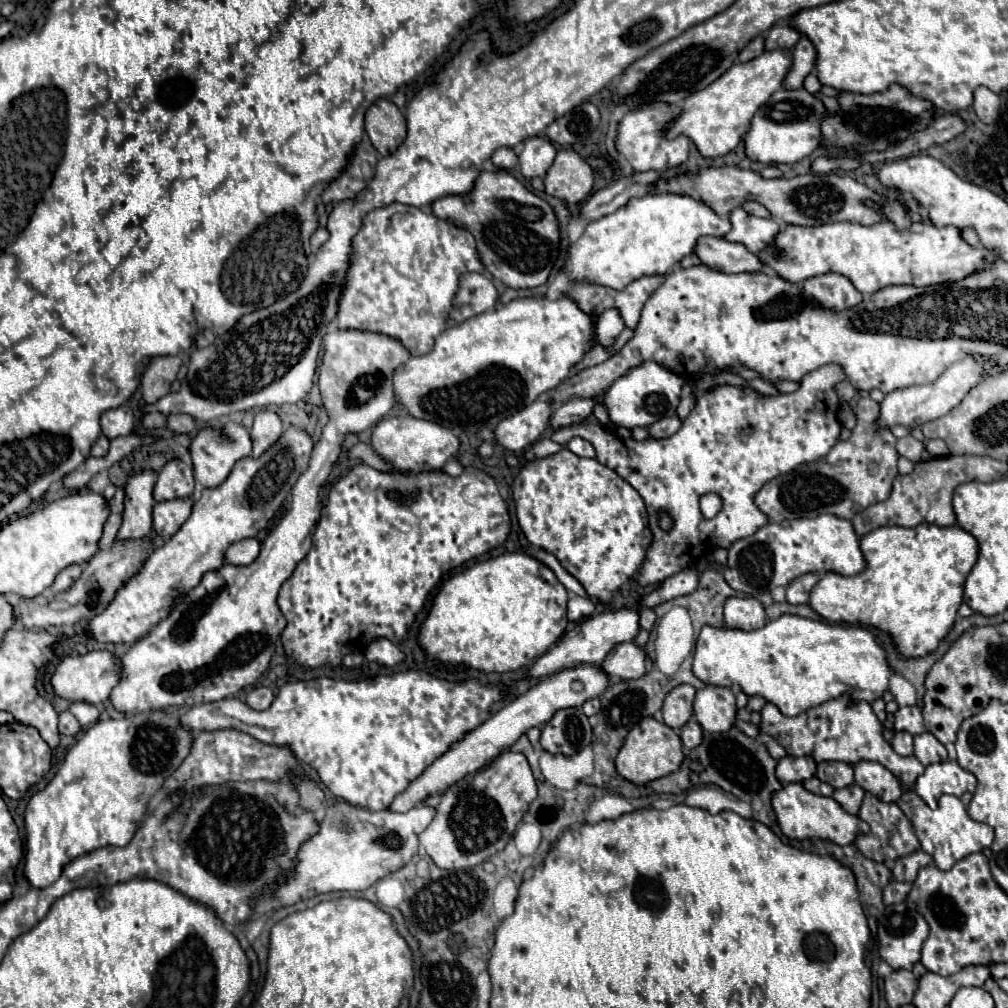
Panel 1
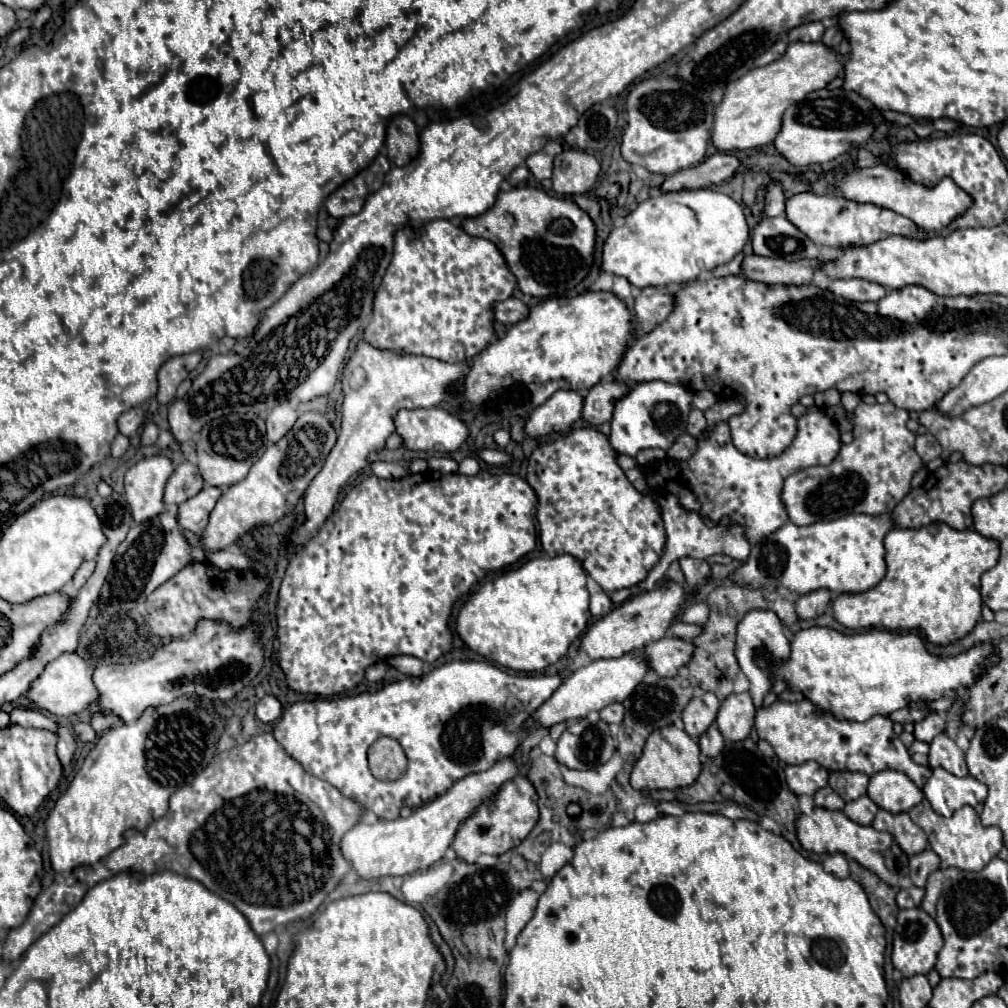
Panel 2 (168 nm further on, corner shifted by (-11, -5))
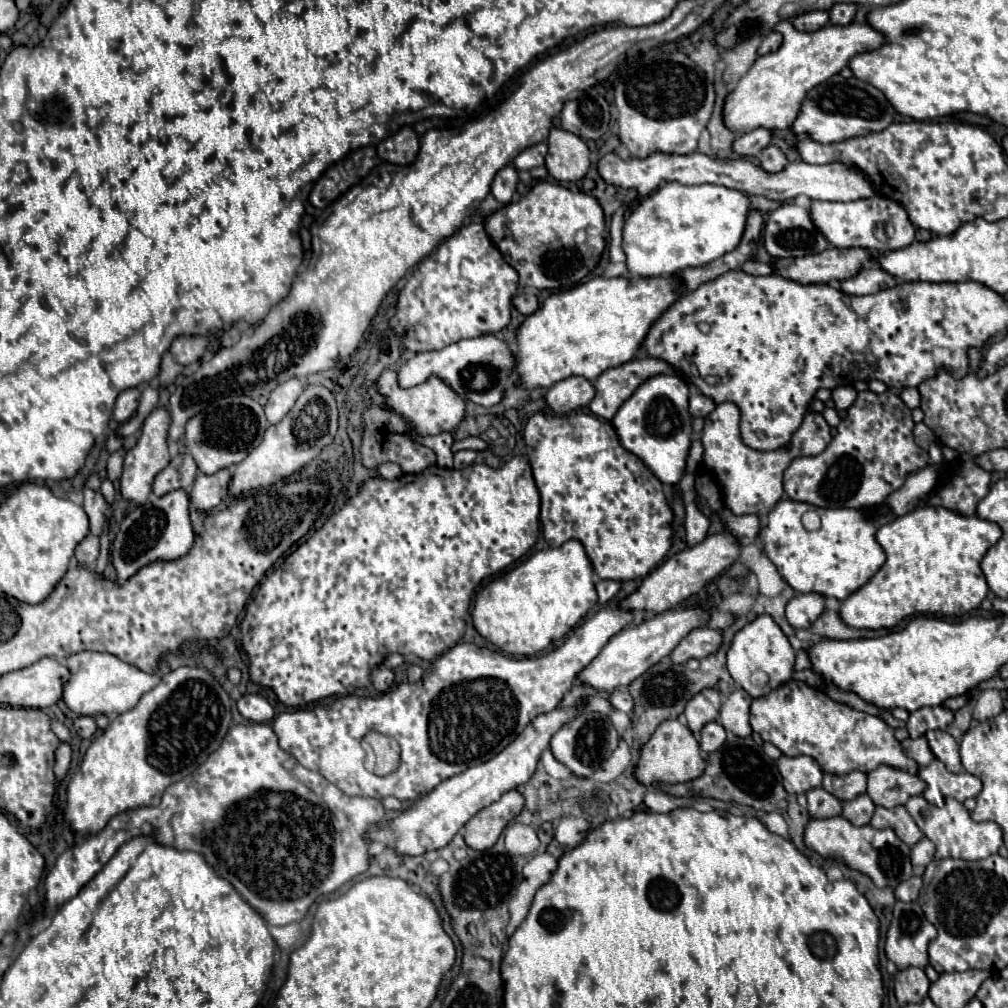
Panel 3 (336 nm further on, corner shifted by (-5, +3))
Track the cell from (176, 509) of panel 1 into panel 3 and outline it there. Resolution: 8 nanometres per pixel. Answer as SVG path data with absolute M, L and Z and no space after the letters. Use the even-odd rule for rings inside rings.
M222 469L222 473L196 477L196 481L188 493L194 509L204 513L204 511L210 511L216 505L220 505L222 499L226 499L226 495L228 495L228 481L230 481L228 469Z

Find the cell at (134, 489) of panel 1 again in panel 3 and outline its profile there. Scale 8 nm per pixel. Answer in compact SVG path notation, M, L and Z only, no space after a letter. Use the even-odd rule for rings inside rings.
M156 407L156 409L146 417L144 427L142 427L142 435L140 435L136 447L126 453L124 471L122 471L122 477L120 477L120 493L122 493L122 497L124 497L126 501L136 503L136 505L146 503L146 501L148 501L148 495L152 493L154 477L170 463L170 451L168 451L168 423L170 423L168 411Z

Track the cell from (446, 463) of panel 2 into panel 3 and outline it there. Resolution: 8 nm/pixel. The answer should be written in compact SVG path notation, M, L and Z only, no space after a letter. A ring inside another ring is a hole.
M468 437L461 441L456 441L452 445L452 452L457 452L462 449L471 449L474 451L483 451L488 448L488 444L479 437Z

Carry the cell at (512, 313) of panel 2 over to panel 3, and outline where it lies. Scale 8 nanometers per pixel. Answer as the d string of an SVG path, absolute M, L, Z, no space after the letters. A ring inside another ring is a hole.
M520 293L512 297L512 305L522 313L522 315L530 315L538 309L538 299L534 293Z

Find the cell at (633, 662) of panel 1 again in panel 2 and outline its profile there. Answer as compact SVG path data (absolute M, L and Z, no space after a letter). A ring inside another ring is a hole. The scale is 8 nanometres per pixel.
M664 637L644 647L644 653L650 669L656 671L660 677L676 677L678 669L694 657L694 643L678 637Z

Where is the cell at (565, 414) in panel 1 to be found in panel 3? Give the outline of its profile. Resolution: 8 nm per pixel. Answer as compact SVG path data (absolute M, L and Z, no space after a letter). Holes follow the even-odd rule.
M640 355L624 365L604 371L594 381L596 395L590 409L594 411L594 415L610 421L610 417L614 417L614 413L618 411L618 405L622 405L622 401L630 397L630 393L634 393L634 389L642 381L646 381L646 377L654 377L658 373L678 373L678 371L674 371L668 363L648 355Z

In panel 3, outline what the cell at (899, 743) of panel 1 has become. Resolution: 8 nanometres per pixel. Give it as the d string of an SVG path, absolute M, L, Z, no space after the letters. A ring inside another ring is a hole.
M918 737L918 739L904 739L902 741L902 749L904 749L904 753L908 755L908 757L912 757L920 767L926 767L932 759L934 759L934 755L932 755L932 751L930 751L930 747L928 747L928 741L926 741L926 737Z

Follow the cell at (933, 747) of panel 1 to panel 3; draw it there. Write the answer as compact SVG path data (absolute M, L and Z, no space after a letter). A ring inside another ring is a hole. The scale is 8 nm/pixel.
M936 729L936 731L926 733L926 739L928 739L928 745L930 745L934 757L940 759L952 773L964 771L964 767L962 767L962 763L960 763L958 743L956 743L956 739L954 739L950 733Z

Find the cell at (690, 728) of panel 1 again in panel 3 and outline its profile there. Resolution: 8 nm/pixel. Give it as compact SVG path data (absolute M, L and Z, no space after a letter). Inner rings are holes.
M710 721L710 723L704 725L702 735L700 735L700 749L702 751L712 753L712 751L720 749L724 741L726 741L726 729L720 723Z

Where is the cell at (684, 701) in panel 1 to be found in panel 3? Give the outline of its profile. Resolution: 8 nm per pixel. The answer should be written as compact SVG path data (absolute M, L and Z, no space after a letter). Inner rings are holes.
M702 689L686 703L684 715L686 715L688 727L696 739L700 737L700 729L708 721L714 721L718 717L718 709L720 709L720 693L714 689Z

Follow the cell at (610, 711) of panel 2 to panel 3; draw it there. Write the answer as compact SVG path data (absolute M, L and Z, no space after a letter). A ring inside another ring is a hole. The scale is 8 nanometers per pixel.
M616 689L616 691L612 691L610 697L608 697L608 701L610 701L610 705L612 705L614 711L630 713L630 709L632 709L632 697L630 697L630 693L628 693L626 689Z

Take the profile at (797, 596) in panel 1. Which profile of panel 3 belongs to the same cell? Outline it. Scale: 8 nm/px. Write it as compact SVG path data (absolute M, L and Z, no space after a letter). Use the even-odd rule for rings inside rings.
M796 593L786 605L786 619L796 629L806 629L824 611L824 597L818 593Z

